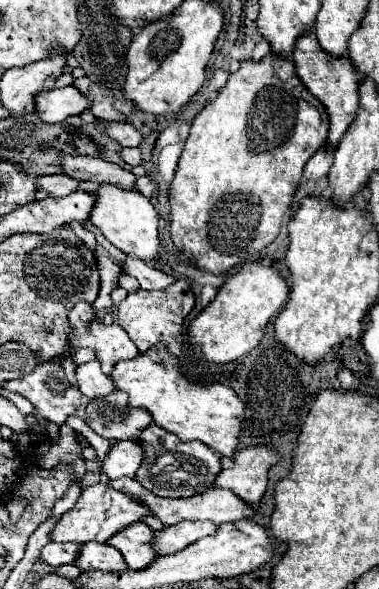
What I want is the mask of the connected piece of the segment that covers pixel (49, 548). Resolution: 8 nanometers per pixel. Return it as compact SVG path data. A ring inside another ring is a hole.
M46 543L42 547L42 555L38 561L44 565L50 565L50 567L72 563L76 559L78 547L80 545L76 545L76 543Z

